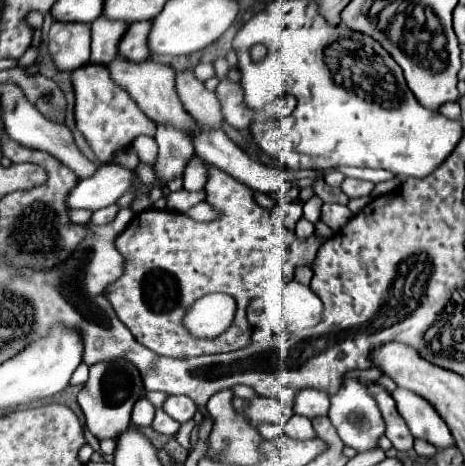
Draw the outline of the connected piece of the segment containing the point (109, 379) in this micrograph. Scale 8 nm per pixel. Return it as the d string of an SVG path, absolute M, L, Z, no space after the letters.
M121 359L97 363L89 371L89 381L79 393L79 407L85 415L85 425L97 439L117 439L131 423L131 409L141 395L141 375L139 371Z

